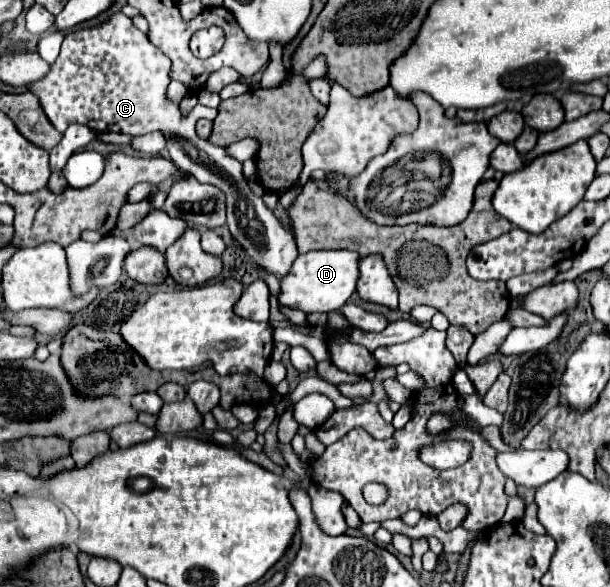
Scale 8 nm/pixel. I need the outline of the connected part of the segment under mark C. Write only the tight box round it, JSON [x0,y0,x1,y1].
[29,16,299,276]

